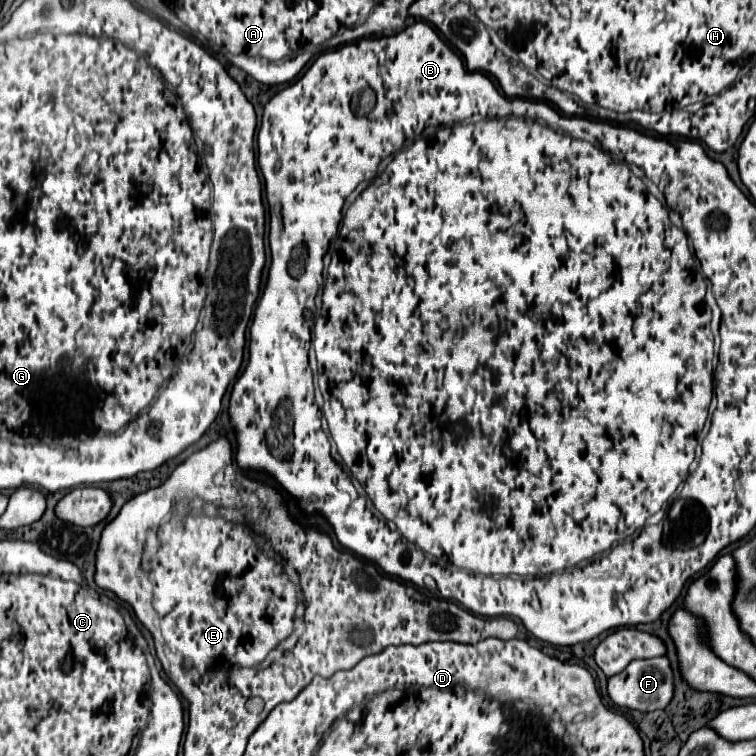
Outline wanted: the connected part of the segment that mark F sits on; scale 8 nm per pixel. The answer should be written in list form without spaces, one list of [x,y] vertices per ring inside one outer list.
[[[649,658],[649,660],[633,660],[625,672],[609,678],[609,696],[621,708],[631,708],[639,712],[653,712],[663,710],[675,692],[675,678],[673,668],[667,658]]]

